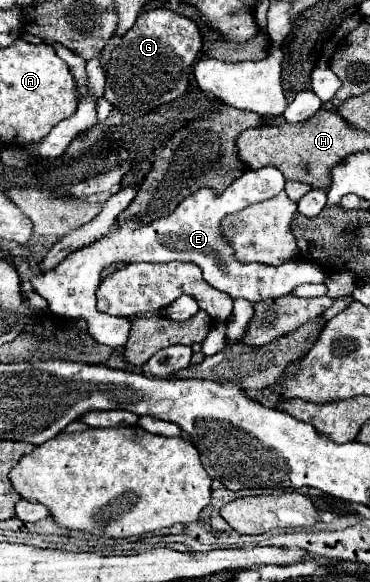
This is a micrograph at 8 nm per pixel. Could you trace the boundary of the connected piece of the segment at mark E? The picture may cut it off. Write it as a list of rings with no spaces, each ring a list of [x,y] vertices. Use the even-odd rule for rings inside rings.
[[[264,167],[258,170],[248,170],[240,179],[236,179],[222,195],[216,195],[212,189],[198,189],[188,195],[170,215],[160,217],[152,223],[142,223],[138,217],[132,217],[124,223],[116,223],[104,237],[90,243],[84,249],[72,251],[60,265],[52,271],[32,277],[32,287],[38,295],[48,301],[52,313],[66,319],[86,319],[90,335],[104,345],[124,347],[128,341],[128,333],[132,327],[132,319],[128,317],[104,315],[96,309],[94,291],[102,279],[102,271],[114,263],[168,263],[168,261],[190,261],[196,263],[204,279],[228,293],[232,299],[244,297],[252,303],[288,295],[296,285],[302,283],[324,283],[326,271],[308,261],[294,261],[278,267],[268,267],[262,263],[236,263],[232,257],[232,249],[220,235],[222,217],[236,213],[252,203],[266,201],[284,191],[286,179],[275,167]]]

